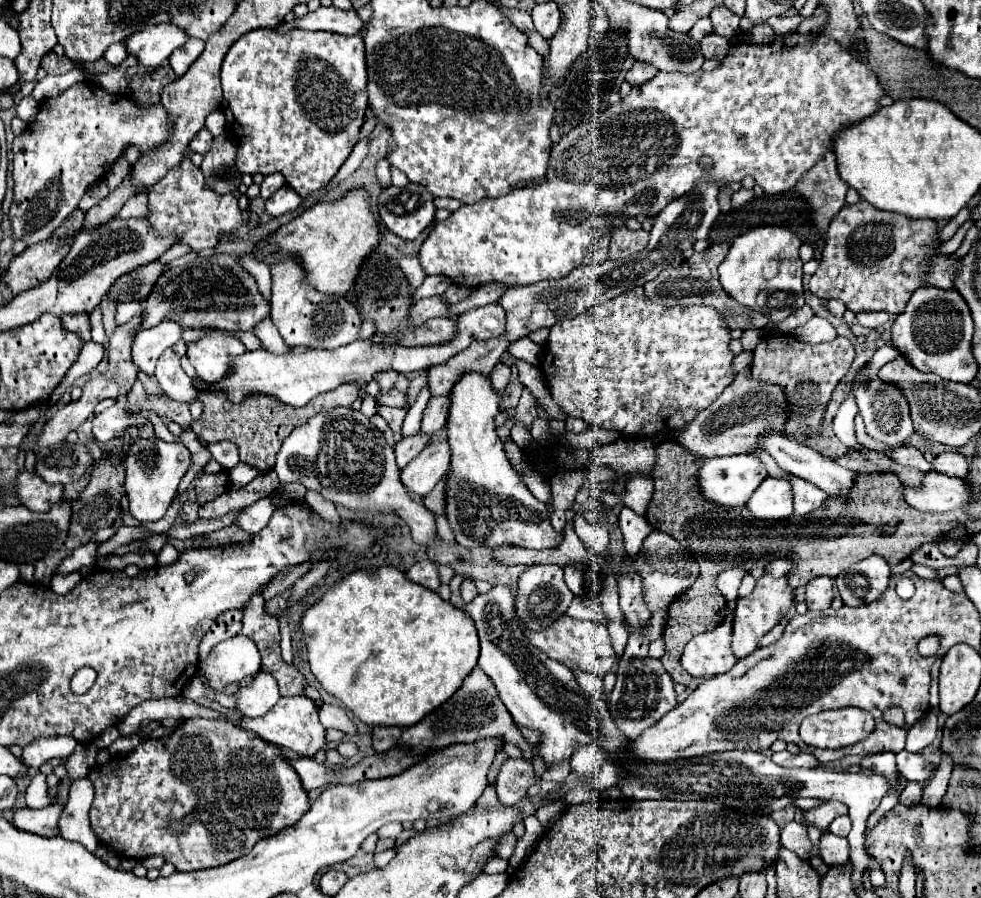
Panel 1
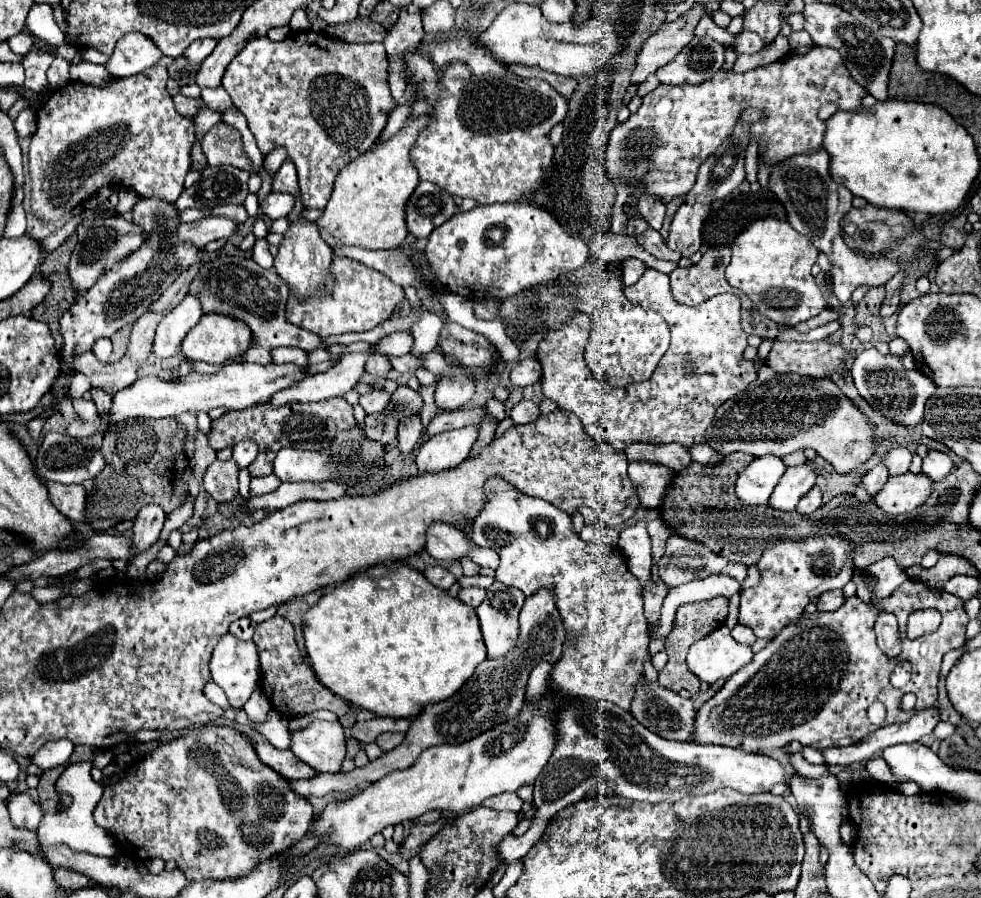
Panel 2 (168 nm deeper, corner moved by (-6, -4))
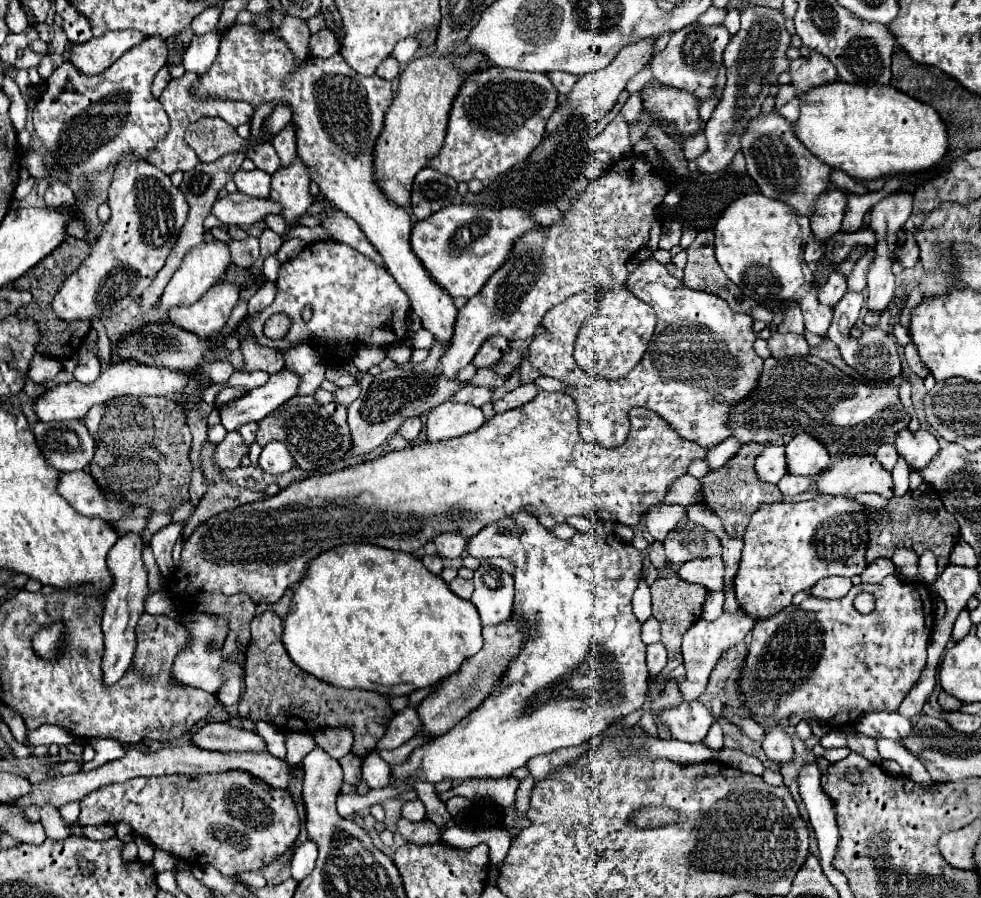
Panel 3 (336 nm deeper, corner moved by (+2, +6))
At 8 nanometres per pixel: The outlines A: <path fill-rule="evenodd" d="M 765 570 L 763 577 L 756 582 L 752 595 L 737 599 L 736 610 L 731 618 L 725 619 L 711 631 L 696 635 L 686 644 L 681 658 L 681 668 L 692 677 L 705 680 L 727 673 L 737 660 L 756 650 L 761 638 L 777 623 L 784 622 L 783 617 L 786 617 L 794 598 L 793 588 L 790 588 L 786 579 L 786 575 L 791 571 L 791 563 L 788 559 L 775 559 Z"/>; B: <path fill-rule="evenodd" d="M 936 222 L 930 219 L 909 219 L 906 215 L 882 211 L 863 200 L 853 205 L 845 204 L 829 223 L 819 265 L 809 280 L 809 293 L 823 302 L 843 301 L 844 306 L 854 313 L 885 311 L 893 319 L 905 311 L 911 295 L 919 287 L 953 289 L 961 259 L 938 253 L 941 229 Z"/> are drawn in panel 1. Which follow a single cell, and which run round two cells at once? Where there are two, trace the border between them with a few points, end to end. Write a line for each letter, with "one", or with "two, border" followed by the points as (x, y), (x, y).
A: two, border (731, 618), (730, 647), (737, 659)
B: one

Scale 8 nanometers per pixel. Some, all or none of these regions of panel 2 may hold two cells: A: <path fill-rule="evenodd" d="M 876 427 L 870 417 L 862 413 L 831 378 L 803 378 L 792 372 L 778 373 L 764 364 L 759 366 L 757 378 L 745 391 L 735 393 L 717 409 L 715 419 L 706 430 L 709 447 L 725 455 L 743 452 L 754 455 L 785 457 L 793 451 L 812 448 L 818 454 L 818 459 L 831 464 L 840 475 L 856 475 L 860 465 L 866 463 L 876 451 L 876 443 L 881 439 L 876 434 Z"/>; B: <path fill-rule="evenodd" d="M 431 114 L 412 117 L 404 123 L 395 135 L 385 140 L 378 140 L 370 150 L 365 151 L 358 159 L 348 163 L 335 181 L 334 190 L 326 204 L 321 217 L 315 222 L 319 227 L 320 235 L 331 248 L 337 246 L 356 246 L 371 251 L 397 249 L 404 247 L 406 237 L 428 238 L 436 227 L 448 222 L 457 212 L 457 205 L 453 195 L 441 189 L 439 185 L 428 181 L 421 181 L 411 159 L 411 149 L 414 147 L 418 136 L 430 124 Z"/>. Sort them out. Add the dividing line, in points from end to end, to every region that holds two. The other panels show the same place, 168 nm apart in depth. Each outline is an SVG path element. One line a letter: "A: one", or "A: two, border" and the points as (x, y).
A: one
B: two, border (421, 181), (407, 199), (404, 207), (405, 223), (410, 236)

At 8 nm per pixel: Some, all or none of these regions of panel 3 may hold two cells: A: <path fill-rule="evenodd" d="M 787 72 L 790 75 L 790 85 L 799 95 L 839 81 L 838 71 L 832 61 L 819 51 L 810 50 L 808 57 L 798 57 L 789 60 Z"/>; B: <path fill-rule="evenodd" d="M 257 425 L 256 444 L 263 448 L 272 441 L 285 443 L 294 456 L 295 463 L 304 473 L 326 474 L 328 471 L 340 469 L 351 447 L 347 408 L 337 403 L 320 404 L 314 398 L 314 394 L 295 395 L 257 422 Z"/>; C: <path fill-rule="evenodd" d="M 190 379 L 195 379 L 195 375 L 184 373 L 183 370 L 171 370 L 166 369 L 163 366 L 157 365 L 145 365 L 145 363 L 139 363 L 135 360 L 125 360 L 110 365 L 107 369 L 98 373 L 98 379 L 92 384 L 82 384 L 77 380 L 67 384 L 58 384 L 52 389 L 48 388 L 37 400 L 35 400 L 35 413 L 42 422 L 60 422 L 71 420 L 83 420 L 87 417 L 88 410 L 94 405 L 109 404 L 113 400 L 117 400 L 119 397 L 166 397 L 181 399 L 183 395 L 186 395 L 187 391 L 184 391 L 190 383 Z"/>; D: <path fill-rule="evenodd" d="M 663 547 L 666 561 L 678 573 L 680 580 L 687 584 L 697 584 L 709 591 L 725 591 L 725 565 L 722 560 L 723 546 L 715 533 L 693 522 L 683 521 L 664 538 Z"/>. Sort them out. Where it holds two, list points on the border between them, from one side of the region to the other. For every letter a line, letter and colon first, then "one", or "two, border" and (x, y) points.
A: one
B: one
C: one
D: two, border (721, 557), (707, 556), (693, 561), (688, 560), (675, 569)

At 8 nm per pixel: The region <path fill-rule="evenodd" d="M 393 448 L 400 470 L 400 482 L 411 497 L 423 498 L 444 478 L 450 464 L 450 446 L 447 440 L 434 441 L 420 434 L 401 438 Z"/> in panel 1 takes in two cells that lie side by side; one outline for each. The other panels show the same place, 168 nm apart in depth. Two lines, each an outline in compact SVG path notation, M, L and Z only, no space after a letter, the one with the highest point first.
M420 434L401 438L393 448L398 468L404 468L412 459L415 459L424 447L431 443L429 436Z
M447 440L434 441L400 470L400 482L411 497L423 498L444 478L450 464Z

